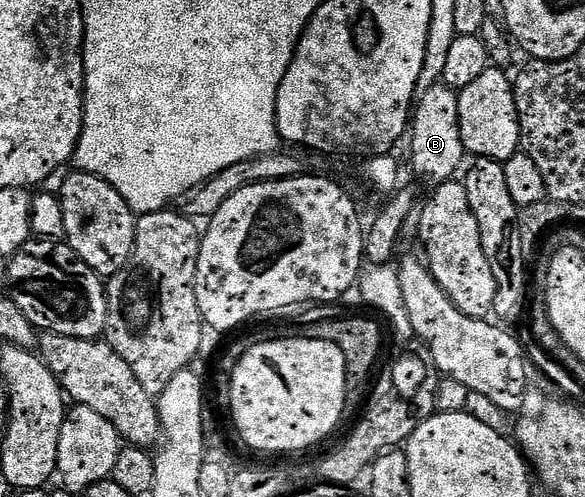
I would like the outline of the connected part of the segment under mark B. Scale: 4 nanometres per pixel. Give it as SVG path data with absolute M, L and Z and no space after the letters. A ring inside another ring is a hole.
M443 83L427 86L419 94L410 117L410 159L419 179L437 187L451 180L465 158L464 145L457 127L457 92Z

